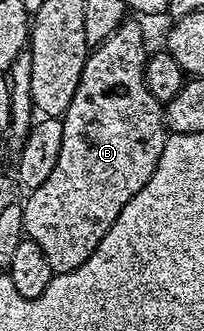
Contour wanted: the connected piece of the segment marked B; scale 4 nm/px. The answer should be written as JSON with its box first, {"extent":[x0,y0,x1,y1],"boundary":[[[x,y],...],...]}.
{"extent":[22,18,168,273],"boundary":[[[134,18],[127,19],[123,22],[104,43],[97,45],[97,47],[87,55],[86,65],[80,78],[80,86],[76,86],[76,94],[72,94],[72,102],[68,106],[66,115],[61,117],[62,129],[64,130],[64,142],[60,142],[60,158],[56,158],[56,167],[52,170],[52,174],[48,174],[48,179],[44,181],[44,186],[40,186],[34,192],[29,193],[22,204],[22,213],[24,214],[22,226],[25,235],[29,237],[29,239],[37,242],[40,250],[44,250],[44,254],[48,258],[50,265],[54,267],[55,273],[76,270],[94,253],[96,246],[100,242],[100,238],[104,238],[104,234],[108,234],[112,222],[116,222],[120,210],[124,206],[128,206],[128,202],[133,196],[140,194],[140,190],[148,182],[148,178],[152,178],[152,174],[158,165],[160,154],[166,145],[168,129],[164,119],[164,108],[160,101],[151,94],[146,85],[148,51],[146,52],[145,46],[142,45],[142,28],[136,21],[131,19]]]}

